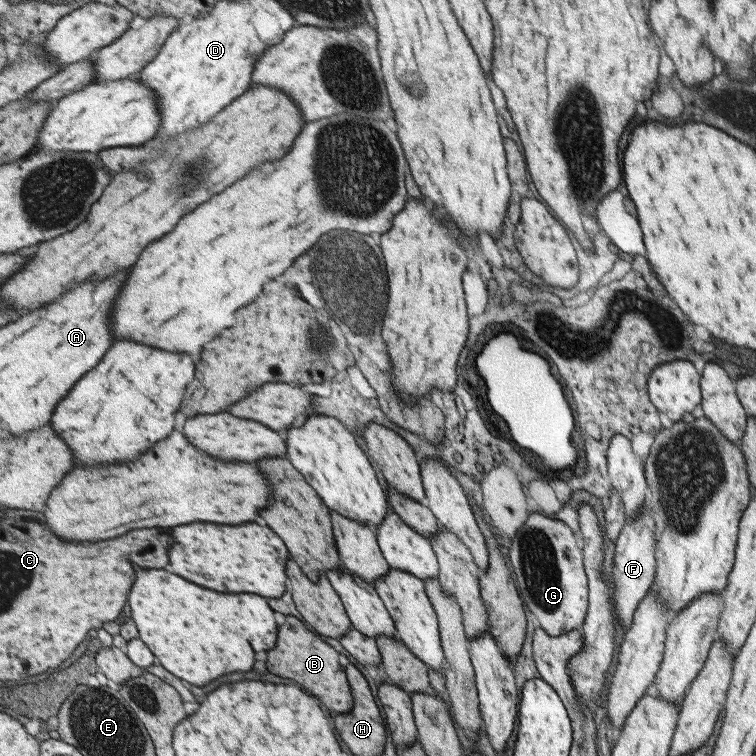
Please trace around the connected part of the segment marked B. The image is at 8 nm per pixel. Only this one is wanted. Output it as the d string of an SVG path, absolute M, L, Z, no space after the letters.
M287 616L285 624L279 630L279 646L269 650L269 670L277 676L297 680L307 690L313 692L325 706L337 712L347 712L353 706L351 687L345 680L343 668L337 662L339 654L333 646L329 646L325 640L321 640L315 632L311 632L299 618Z

